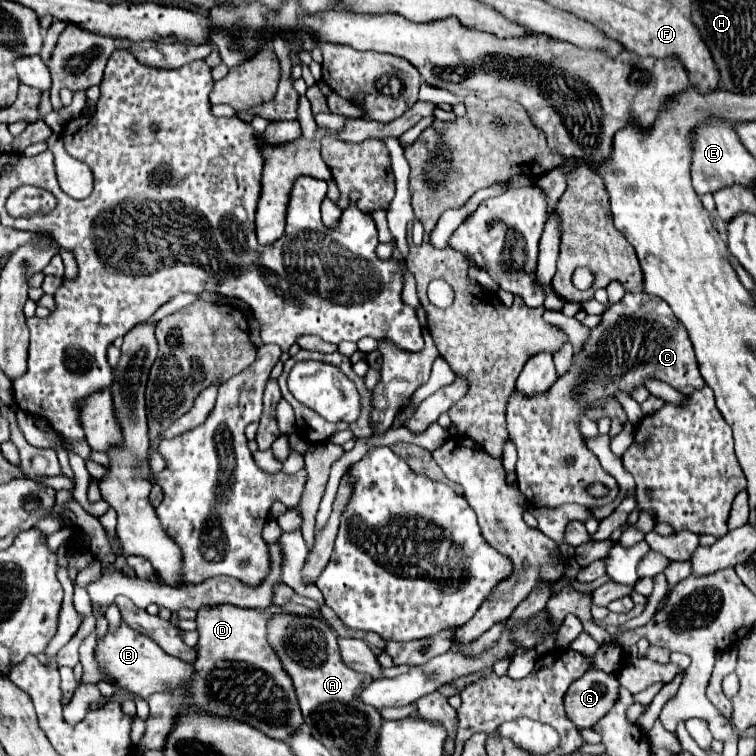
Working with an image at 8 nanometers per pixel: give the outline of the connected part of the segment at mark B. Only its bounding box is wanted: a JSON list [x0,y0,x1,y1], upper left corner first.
[94,617,194,698]

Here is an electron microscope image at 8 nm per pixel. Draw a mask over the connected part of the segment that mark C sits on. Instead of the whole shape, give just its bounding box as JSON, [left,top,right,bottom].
[506,292,704,506]

